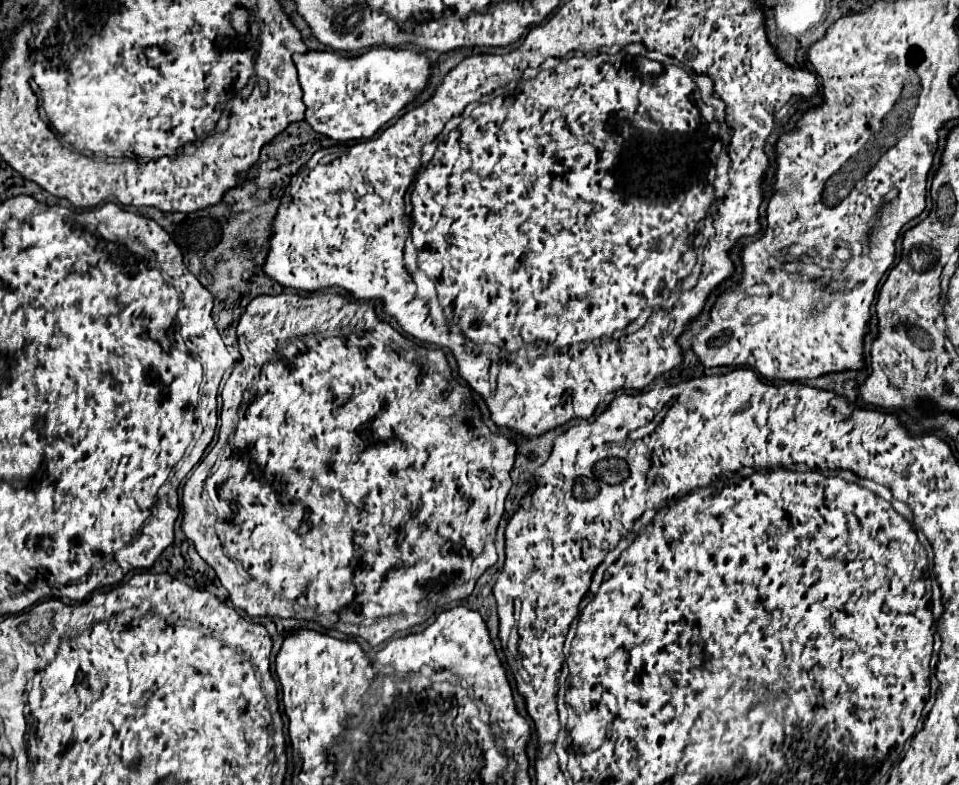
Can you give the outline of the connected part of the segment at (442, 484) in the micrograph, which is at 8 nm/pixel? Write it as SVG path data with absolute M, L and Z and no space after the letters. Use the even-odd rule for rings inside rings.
M338 293L258 295L246 307L246 313L238 323L238 345L242 361L234 367L222 389L224 405L220 413L218 441L194 469L182 495L182 531L196 545L198 555L214 567L220 583L230 593L234 607L244 609L250 617L312 619L326 629L338 629L354 637L358 635L370 645L378 645L392 637L388 635L388 629L384 629L384 617L396 613L408 615L406 619L396 619L396 631L404 631L428 619L438 605L448 605L450 601L468 597L484 569L498 560L494 537L505 511L505 501L500 501L500 497L506 495L512 485L510 469L514 465L516 445L508 437L502 437L502 457L494 459L498 435L482 423L480 409L470 401L470 391L458 383L450 385L452 375L448 367L442 365L442 351L424 349L412 343L412 339L380 321L372 303L352 301ZM304 429L312 429L312 437L300 435Z

